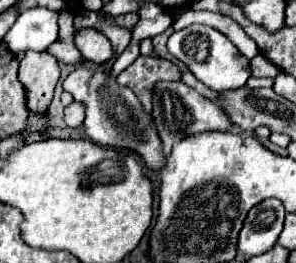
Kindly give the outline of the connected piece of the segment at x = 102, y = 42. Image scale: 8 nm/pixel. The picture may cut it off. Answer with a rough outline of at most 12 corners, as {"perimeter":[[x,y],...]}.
{"perimeter":[[91,28],[75,34],[75,46],[91,62],[115,58],[111,42]]}

